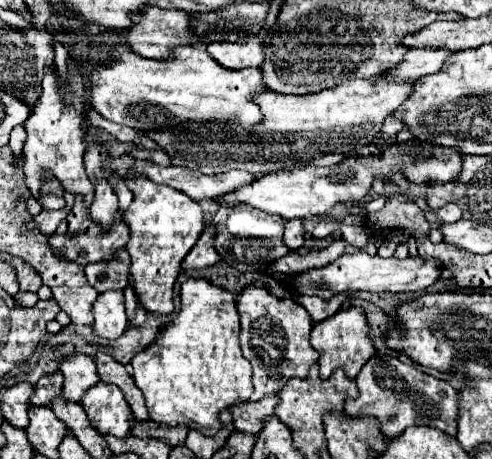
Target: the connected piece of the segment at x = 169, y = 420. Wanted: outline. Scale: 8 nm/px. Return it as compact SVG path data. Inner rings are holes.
M186 280L182 284L182 310L178 314L178 324L172 324L162 330L152 346L136 354L132 360L132 378L142 390L150 418L156 424L178 426L184 424L192 430L202 432L204 436L214 436L220 428L218 414L234 404L250 400L252 388L252 368L250 362L242 356L238 334L240 334L240 316L236 310L234 296L224 288L210 284L208 280Z

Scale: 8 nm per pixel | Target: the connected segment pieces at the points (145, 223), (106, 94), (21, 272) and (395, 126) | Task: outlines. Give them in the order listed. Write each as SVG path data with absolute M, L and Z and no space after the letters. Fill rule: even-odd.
M136 178L126 182L130 192L134 194L134 200L130 208L122 214L122 220L128 224L130 240L126 244L126 252L130 254L130 282L136 292L138 304L150 312L150 314L170 314L174 310L172 304L172 288L180 274L180 264L184 256L190 252L190 248L196 244L198 236L204 232L204 214L196 200L190 200L184 196L184 192L178 192L174 188L168 188L164 184L152 184L148 178Z
M204 46L174 48L174 60L150 60L136 56L134 52L122 52L104 66L96 64L90 74L90 106L102 118L130 126L134 130L164 130L186 120L238 122L248 130L262 120L260 108L252 102L252 96L258 92L266 92L262 86L262 72L258 68L244 68L238 72L226 70L210 58Z
M14 264L18 270L18 282L20 282L20 290L22 292L38 292L38 288L42 286L40 276L30 268L30 264Z
M388 116L384 120L384 124L382 124L382 132L388 134L388 136L396 136L400 130L402 130L402 122L398 118L394 118L394 116Z

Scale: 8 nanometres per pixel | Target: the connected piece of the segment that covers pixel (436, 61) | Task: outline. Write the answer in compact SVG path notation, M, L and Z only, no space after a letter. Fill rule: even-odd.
M424 48L408 50L402 64L392 68L390 72L384 72L384 78L396 80L396 82L410 82L414 78L438 72L438 68L442 68L442 64L448 56L450 56L450 50L444 50L444 48L438 48L438 50L424 50Z

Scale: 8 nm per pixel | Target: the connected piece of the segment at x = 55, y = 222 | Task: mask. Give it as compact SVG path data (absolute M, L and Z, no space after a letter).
M64 192L64 198L66 205L63 210L46 209L35 217L38 229L47 237L52 236L56 232L59 224L67 217L74 205L74 194L70 192Z

